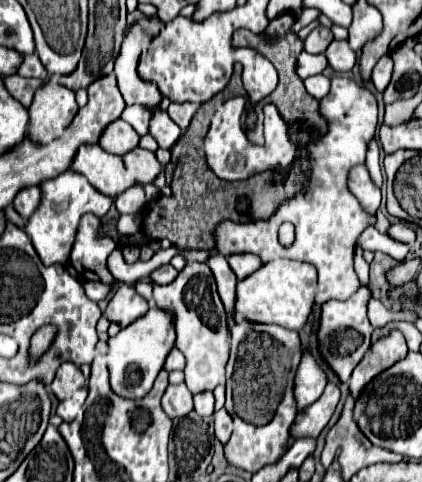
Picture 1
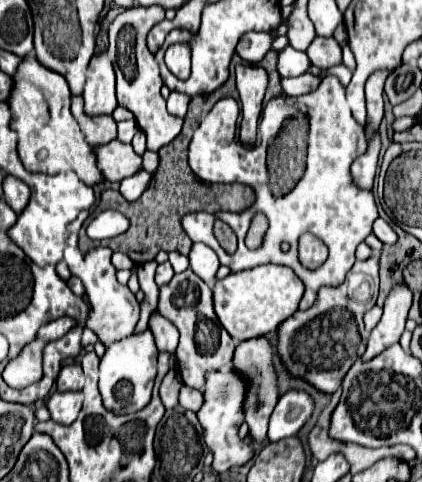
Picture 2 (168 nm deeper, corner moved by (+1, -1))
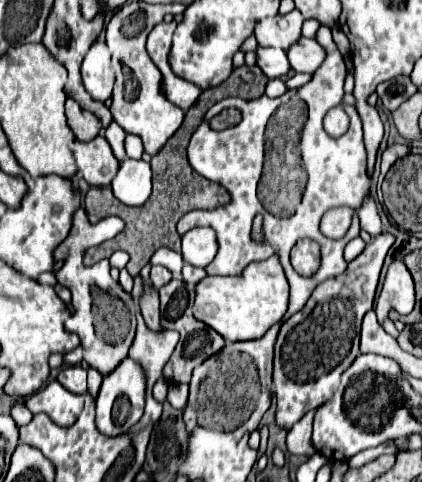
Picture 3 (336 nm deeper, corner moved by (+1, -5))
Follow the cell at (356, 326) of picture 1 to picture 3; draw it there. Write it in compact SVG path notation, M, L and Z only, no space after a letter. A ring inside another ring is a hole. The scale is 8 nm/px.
M386 230L372 238L364 252L348 262L344 274L318 284L306 306L282 324L274 346L274 394L278 400L278 428L292 428L292 424L296 424L296 420L300 420L306 412L328 400L328 396L332 396L336 390L336 384L340 384L344 368L348 368L352 358L360 354L358 342L362 316L372 310L378 276L392 244L394 236Z

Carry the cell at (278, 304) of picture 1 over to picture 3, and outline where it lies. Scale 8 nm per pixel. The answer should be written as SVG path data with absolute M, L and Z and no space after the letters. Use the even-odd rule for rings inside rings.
M272 256L264 262L248 264L238 276L206 276L196 284L194 316L224 340L256 340L276 324L288 308L288 280L278 260Z

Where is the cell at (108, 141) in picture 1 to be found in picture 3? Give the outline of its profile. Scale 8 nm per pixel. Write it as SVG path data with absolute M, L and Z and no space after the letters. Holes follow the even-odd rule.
M72 98L66 100L66 120L70 130L74 132L74 136L78 140L92 140L94 136L98 136L98 120L96 116L92 116L92 112L80 108Z

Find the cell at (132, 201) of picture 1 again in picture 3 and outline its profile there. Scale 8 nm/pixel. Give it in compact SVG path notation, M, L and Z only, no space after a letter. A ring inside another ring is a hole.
M126 158L110 182L114 196L126 206L140 206L150 198L152 190L152 170L144 160Z

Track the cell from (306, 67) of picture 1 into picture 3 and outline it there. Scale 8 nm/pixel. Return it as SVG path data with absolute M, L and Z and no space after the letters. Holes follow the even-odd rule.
M256 48L256 64L268 78L280 78L288 72L288 60L280 48Z

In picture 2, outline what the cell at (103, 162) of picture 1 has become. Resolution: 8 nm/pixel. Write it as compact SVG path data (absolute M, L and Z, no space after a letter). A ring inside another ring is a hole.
M34 56L24 58L14 74L14 88L8 100L14 114L12 128L18 134L18 154L24 168L30 172L76 172L86 186L96 186L104 182L104 174L98 168L94 146L84 140L84 134L70 112L70 98L72 94L64 76L38 64Z

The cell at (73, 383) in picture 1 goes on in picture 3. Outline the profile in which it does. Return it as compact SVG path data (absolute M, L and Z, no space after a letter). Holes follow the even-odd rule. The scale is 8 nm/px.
M66 366L58 374L58 382L70 392L84 394L86 392L86 370L82 366Z

